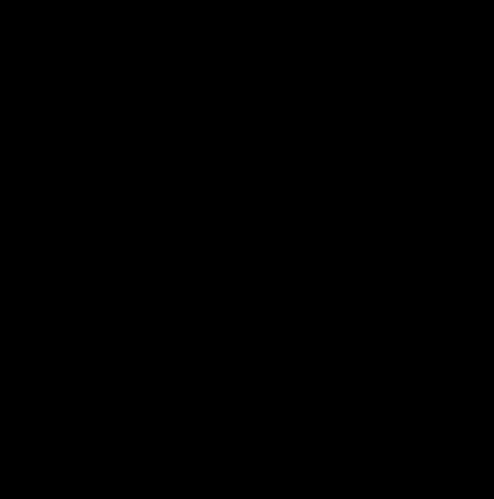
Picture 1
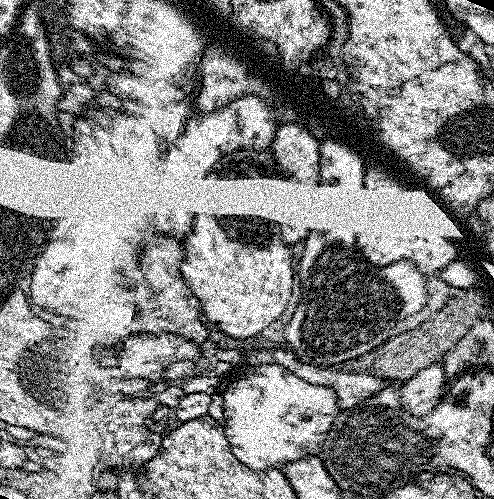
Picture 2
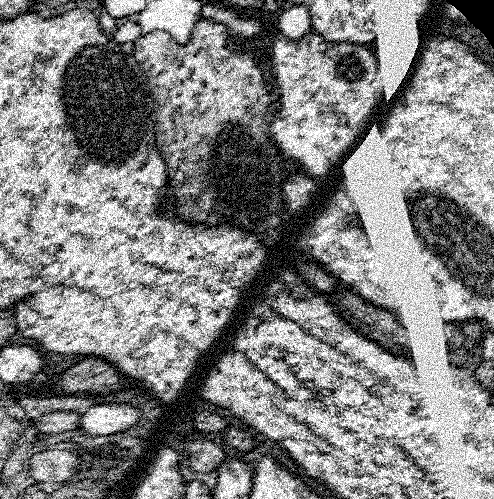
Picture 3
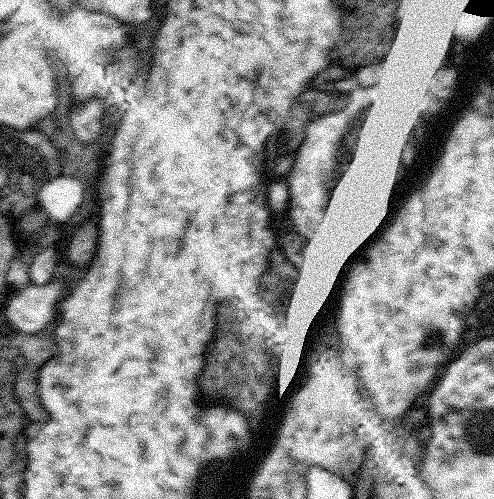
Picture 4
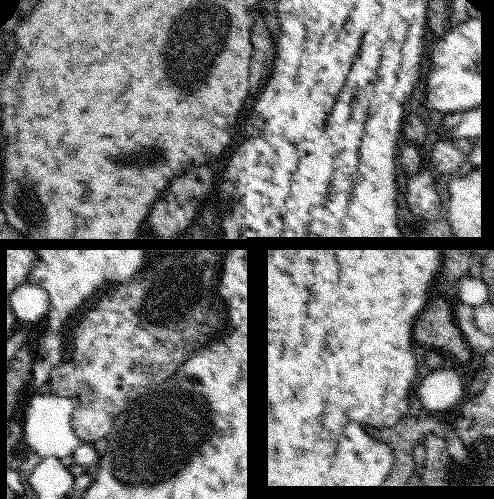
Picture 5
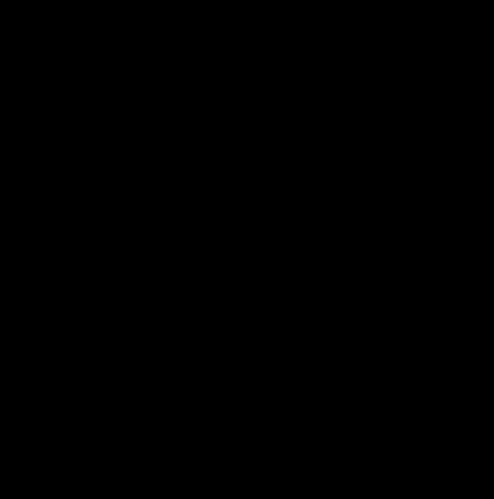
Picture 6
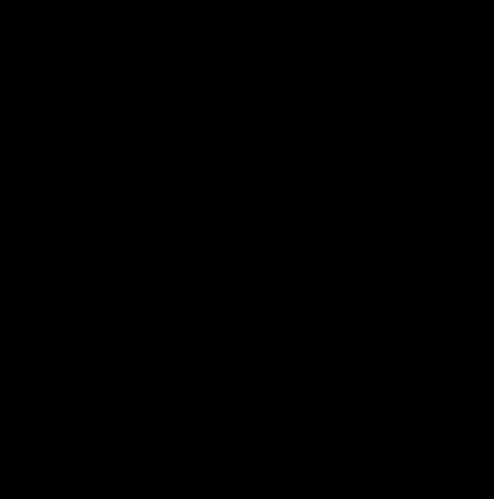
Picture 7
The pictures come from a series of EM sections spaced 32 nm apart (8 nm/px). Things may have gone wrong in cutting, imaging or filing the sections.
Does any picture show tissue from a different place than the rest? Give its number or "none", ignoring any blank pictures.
2

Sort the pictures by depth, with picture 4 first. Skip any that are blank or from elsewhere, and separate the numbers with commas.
4, 3, 5

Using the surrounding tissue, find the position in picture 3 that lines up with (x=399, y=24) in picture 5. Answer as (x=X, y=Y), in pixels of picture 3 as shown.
(x=371, y=489)

